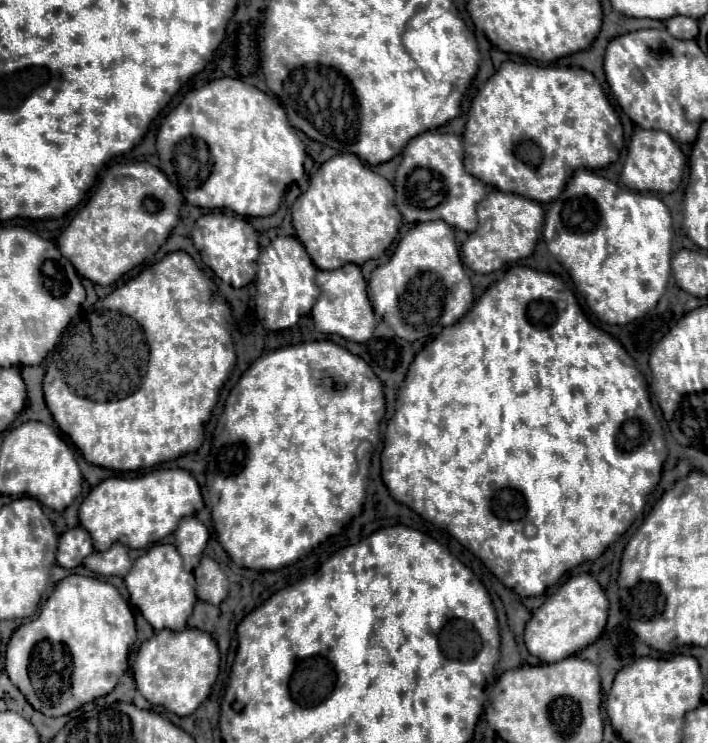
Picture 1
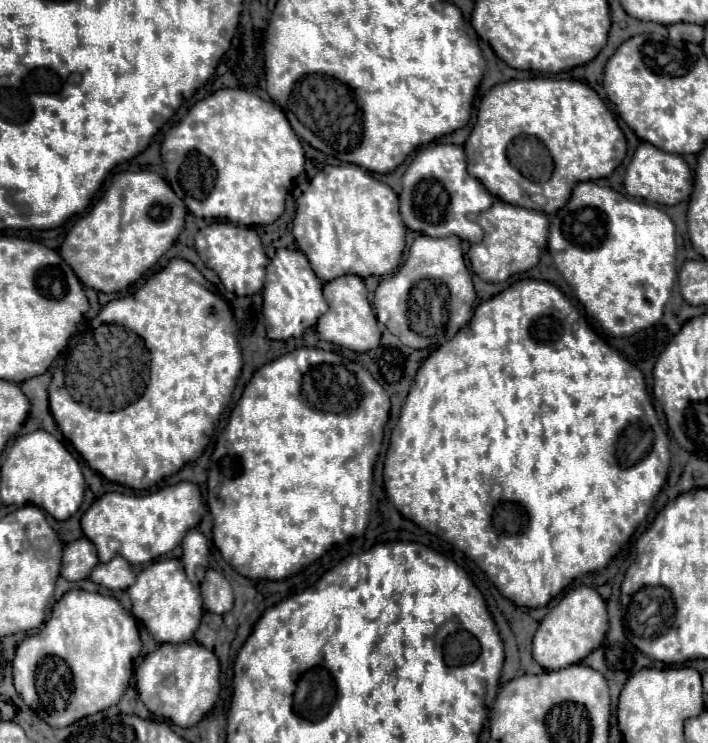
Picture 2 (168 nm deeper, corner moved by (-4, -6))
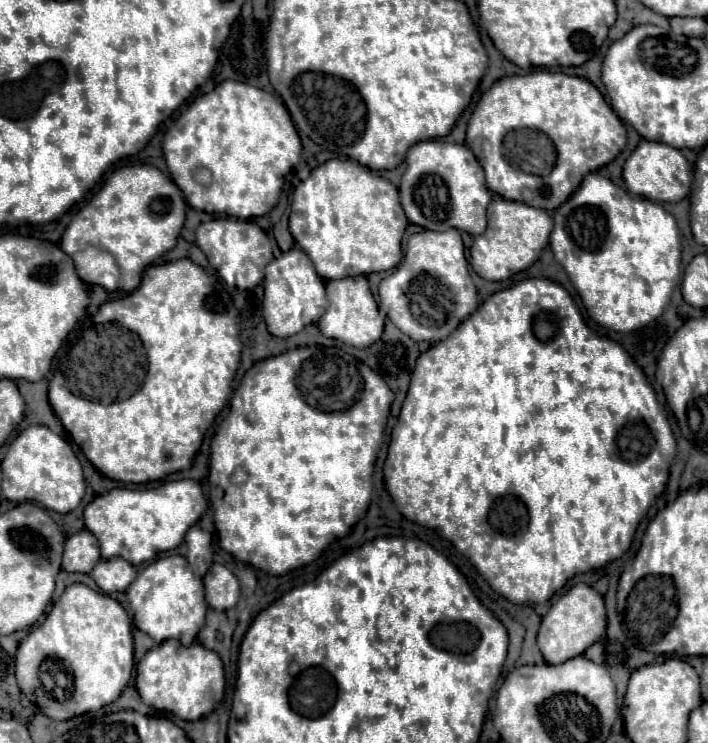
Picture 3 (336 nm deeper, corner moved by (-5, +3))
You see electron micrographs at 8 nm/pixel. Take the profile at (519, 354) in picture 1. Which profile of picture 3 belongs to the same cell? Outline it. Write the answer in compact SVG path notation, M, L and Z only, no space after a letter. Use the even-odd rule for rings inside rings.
M525 279L487 297L483 305L473 315L469 315L447 339L435 343L429 351L419 355L399 421L391 431L383 475L389 495L407 519L417 525L435 529L443 539L449 539L455 549L475 565L479 575L491 585L495 593L503 595L511 603L525 605L545 603L573 575L601 569L609 561L619 559L629 549L633 533L639 521L645 517L649 505L663 493L673 457L675 439L667 414L631 355L613 339L593 333L585 325L571 295L559 283L549 279Z

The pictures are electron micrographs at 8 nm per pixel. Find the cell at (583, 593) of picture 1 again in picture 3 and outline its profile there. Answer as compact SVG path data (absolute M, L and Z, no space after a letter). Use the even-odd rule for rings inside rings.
M577 583L571 587L563 597L559 597L557 603L551 605L547 615L541 621L539 635L537 635L537 645L539 651L543 653L545 661L551 665L563 663L575 655L585 653L589 645L595 641L603 639L605 635L605 605L603 597L589 585Z

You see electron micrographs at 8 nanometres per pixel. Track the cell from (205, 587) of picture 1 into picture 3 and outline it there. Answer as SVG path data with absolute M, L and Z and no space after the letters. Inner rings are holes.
M211 565L209 573L203 577L205 583L205 599L209 607L215 611L227 611L235 607L239 599L239 581L237 577L223 565Z

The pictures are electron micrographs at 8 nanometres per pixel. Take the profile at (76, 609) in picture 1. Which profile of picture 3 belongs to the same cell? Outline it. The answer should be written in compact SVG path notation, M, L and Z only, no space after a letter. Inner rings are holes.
M79 583L65 589L45 621L21 641L15 655L19 689L55 721L113 703L129 683L133 665L131 621L125 609L109 595Z

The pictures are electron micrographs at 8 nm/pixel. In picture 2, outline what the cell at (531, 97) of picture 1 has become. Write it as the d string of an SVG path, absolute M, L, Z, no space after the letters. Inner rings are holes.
M530 78L490 88L466 148L470 176L478 178L492 196L554 214L568 202L574 184L606 178L620 166L626 156L626 138L614 114L586 82ZM534 194L544 196L544 202L538 202Z

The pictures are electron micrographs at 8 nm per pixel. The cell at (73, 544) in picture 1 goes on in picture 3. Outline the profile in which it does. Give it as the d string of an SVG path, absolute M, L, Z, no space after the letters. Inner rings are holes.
M87 529L67 537L63 553L63 569L69 573L89 573L99 563L99 543Z

